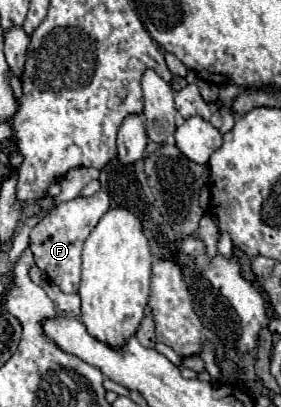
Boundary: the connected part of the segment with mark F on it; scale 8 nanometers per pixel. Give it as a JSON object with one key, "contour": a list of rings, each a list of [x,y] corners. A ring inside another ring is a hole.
{"contour":[[[96,192],[88,198],[74,198],[70,202],[60,204],[54,208],[30,234],[30,248],[34,252],[36,266],[60,286],[66,294],[76,294],[80,286],[80,254],[84,240],[90,236],[90,232],[96,228],[98,220],[110,210],[110,198],[106,192]]]}

